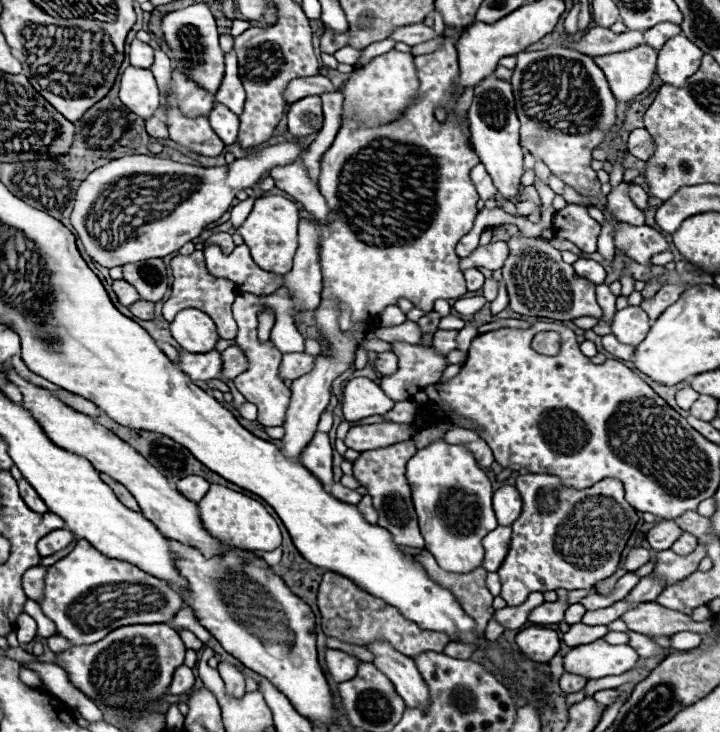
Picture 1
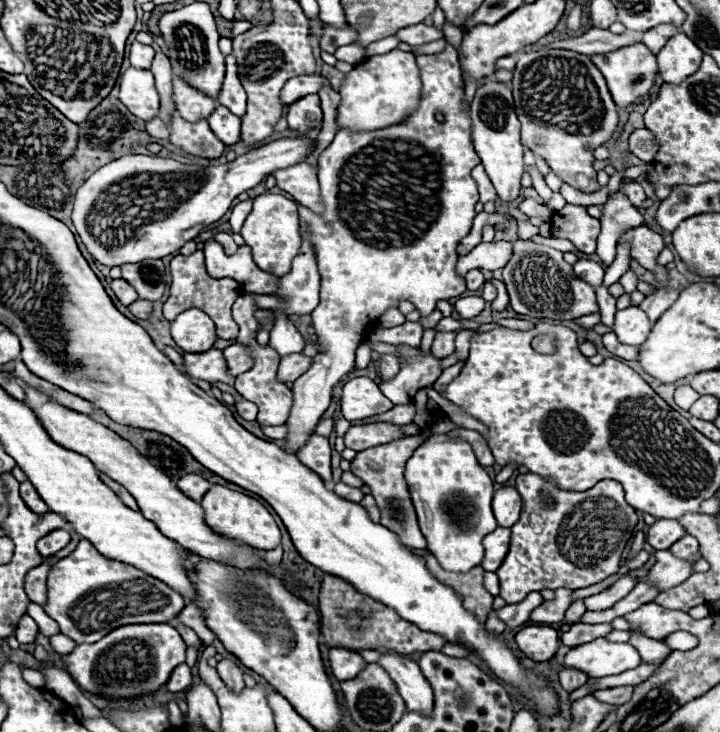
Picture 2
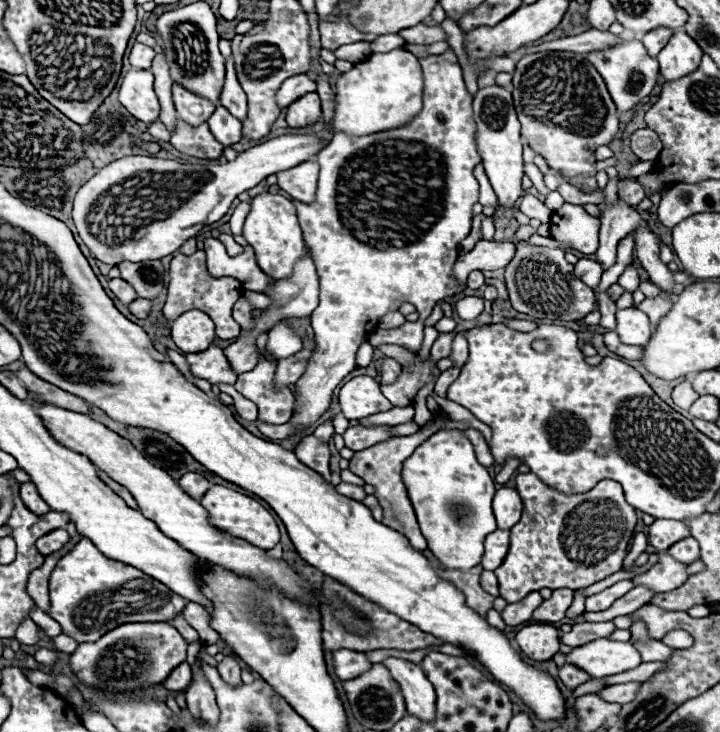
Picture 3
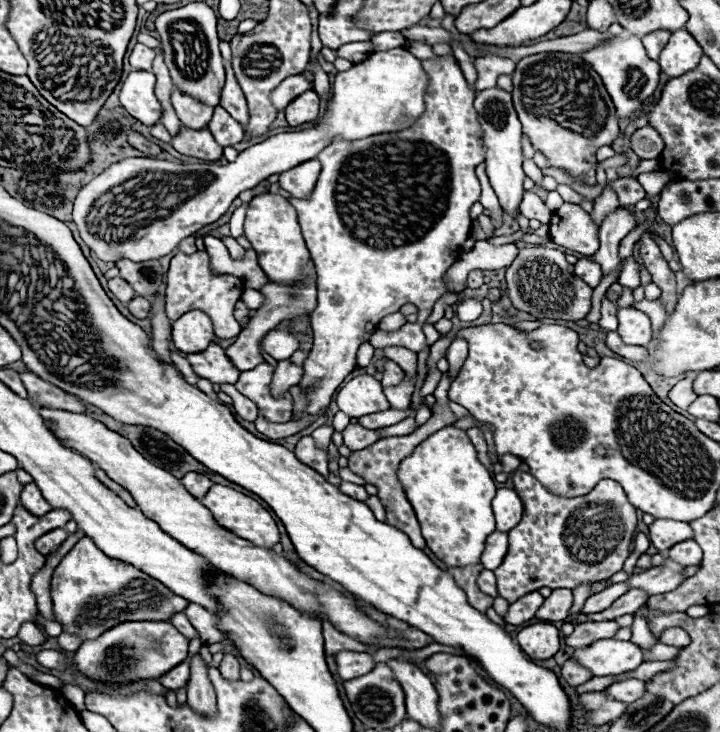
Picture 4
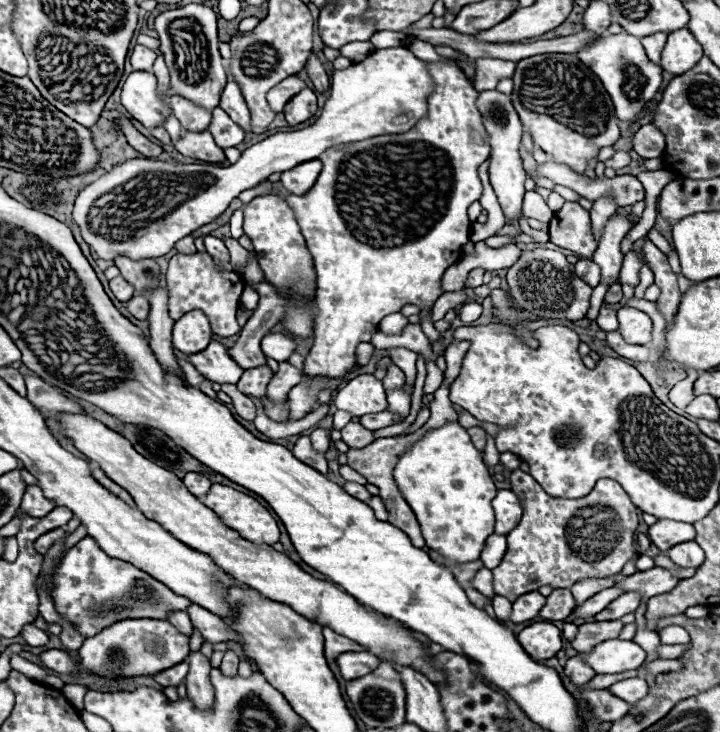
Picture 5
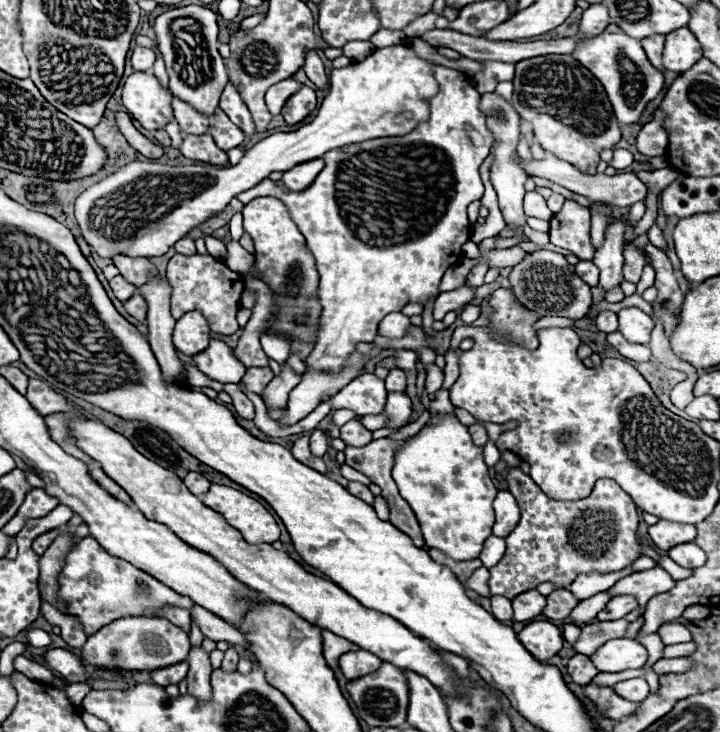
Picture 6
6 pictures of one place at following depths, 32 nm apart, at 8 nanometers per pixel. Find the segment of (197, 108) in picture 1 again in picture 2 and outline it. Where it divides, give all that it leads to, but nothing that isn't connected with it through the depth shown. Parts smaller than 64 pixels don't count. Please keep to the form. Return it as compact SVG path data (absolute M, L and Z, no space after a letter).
M174 78L174 102L176 102L176 110L180 112L180 116L188 122L206 120L216 108L216 102L212 98L190 88L180 78Z

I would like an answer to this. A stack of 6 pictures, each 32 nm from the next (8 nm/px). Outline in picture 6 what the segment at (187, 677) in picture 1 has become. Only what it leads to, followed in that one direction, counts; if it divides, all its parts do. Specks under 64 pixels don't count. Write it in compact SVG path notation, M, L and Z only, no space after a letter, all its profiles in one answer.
M178 662L160 670L152 670L150 676L156 684L160 686L170 686L170 684L178 684L180 680L184 680L188 674L188 662Z

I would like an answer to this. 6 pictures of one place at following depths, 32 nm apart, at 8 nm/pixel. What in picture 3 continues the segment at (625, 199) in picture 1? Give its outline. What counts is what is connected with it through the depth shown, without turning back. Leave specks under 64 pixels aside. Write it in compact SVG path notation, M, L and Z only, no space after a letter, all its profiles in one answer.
M616 204L600 218L600 248L596 252L598 262L604 270L616 264L618 242L640 226L640 214L628 204Z

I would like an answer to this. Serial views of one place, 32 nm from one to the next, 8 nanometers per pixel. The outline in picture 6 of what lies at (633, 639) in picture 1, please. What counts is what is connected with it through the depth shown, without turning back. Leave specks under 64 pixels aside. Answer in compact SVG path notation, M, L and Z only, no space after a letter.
M684 642L684 644L674 644L674 646L664 646L664 658L680 658L680 656L690 656L698 648L696 642Z

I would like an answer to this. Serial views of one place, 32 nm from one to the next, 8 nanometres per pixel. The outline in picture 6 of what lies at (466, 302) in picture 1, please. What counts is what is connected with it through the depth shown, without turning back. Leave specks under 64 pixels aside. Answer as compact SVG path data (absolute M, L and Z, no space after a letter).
M467 304L461 311L460 318L466 324L475 321L481 314L481 308L477 305Z

